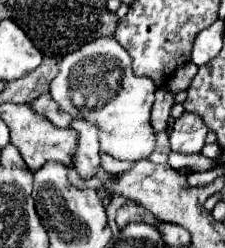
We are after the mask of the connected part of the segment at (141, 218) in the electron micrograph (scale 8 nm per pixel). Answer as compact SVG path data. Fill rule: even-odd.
M126 204L118 210L118 216L116 216L116 222L118 222L118 228L124 228L132 222L142 222L142 224L156 224L156 216L152 216L146 208L140 208L138 204Z

